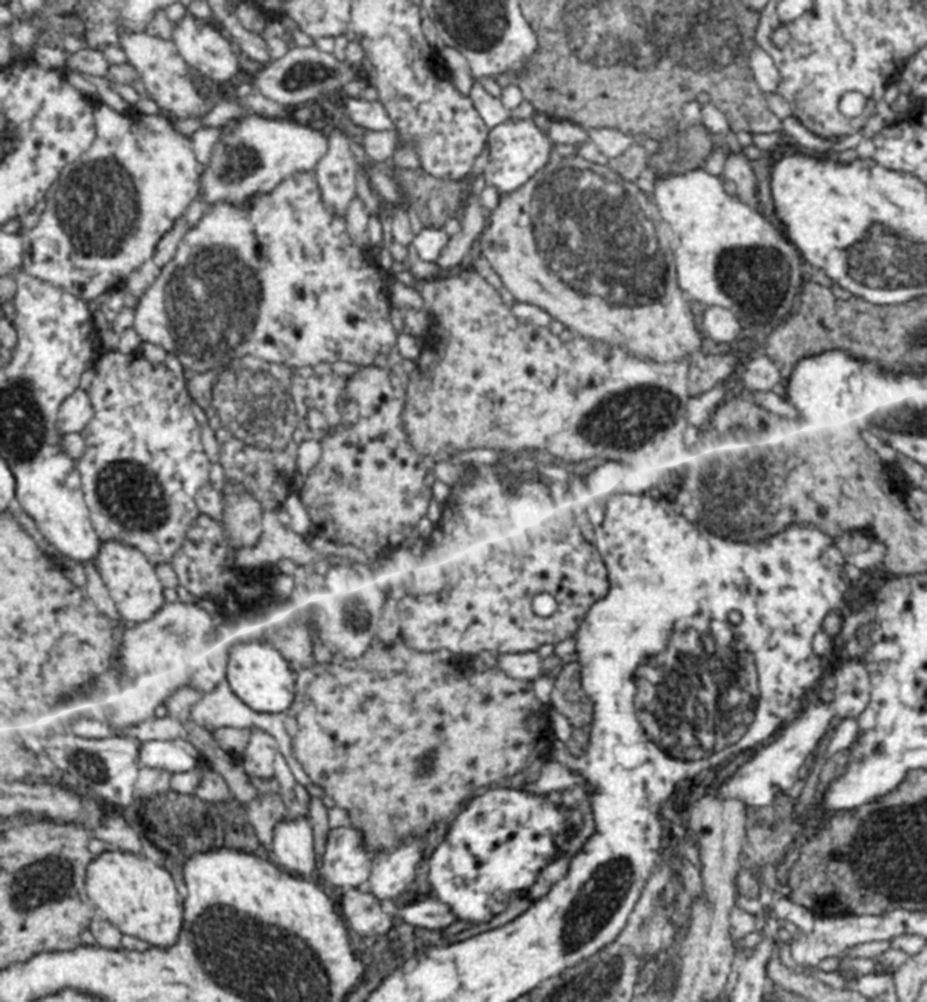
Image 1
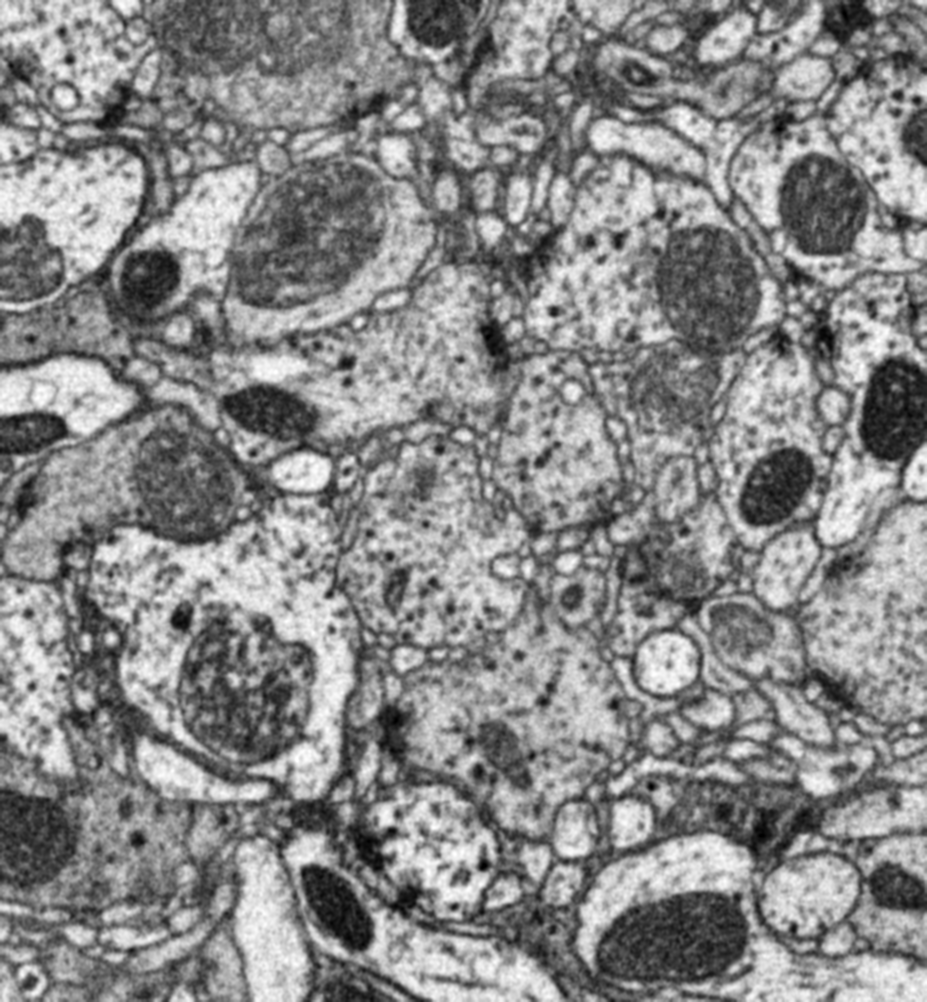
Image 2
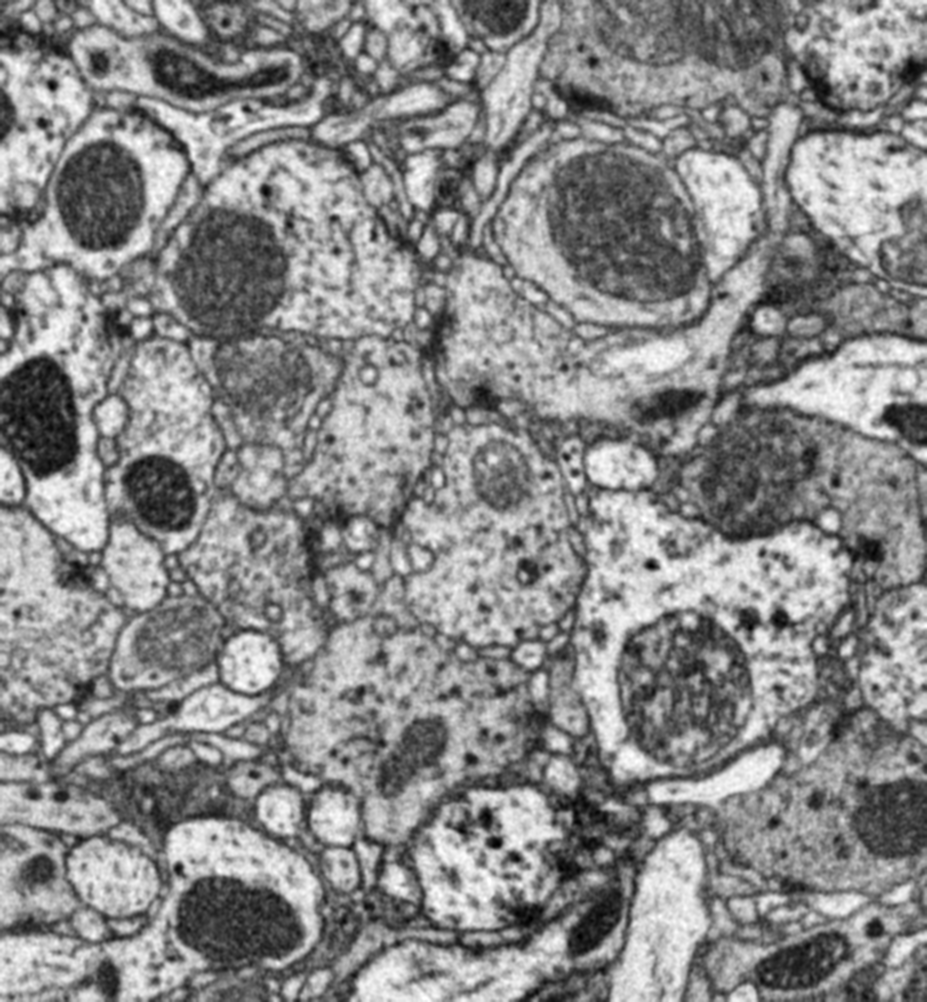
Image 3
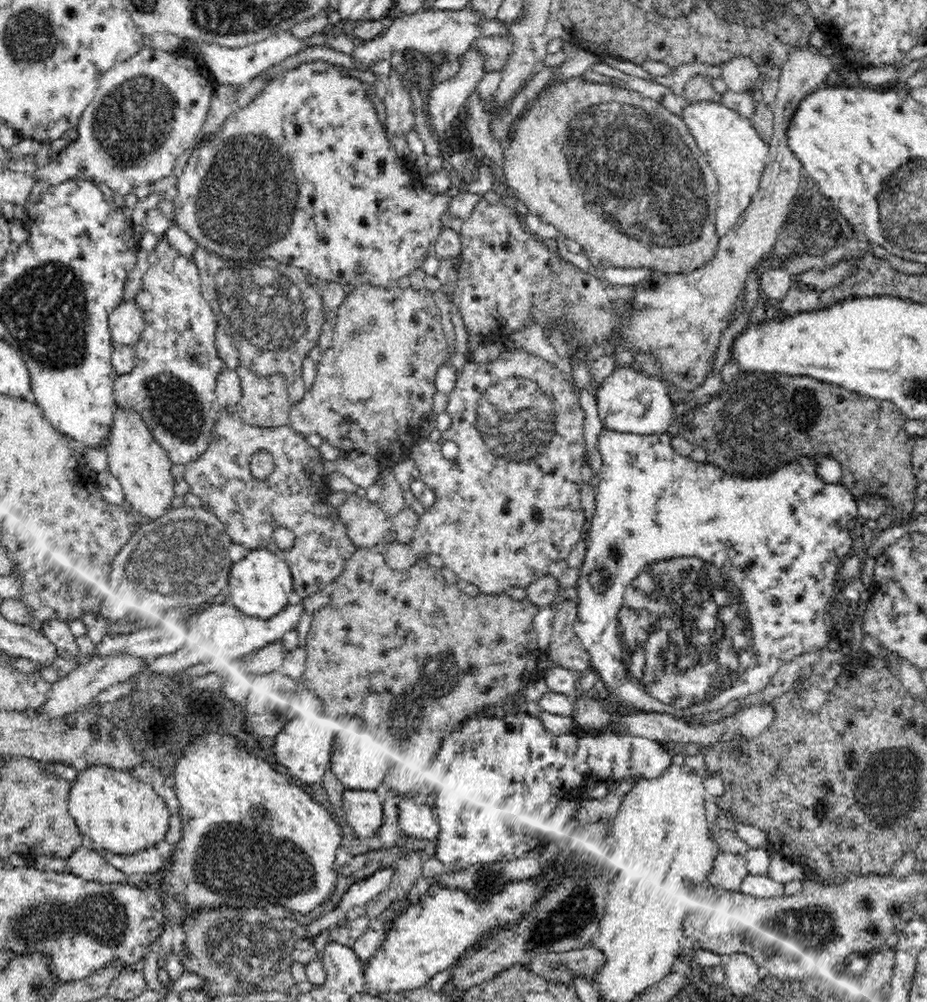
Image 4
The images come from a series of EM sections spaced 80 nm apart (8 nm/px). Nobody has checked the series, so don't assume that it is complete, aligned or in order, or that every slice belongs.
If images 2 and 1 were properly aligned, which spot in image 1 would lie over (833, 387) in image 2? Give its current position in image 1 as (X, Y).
(85, 394)

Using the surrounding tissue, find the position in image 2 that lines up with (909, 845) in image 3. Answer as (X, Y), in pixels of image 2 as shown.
(15, 868)

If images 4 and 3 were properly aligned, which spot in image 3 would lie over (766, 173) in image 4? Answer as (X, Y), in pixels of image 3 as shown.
(757, 217)

